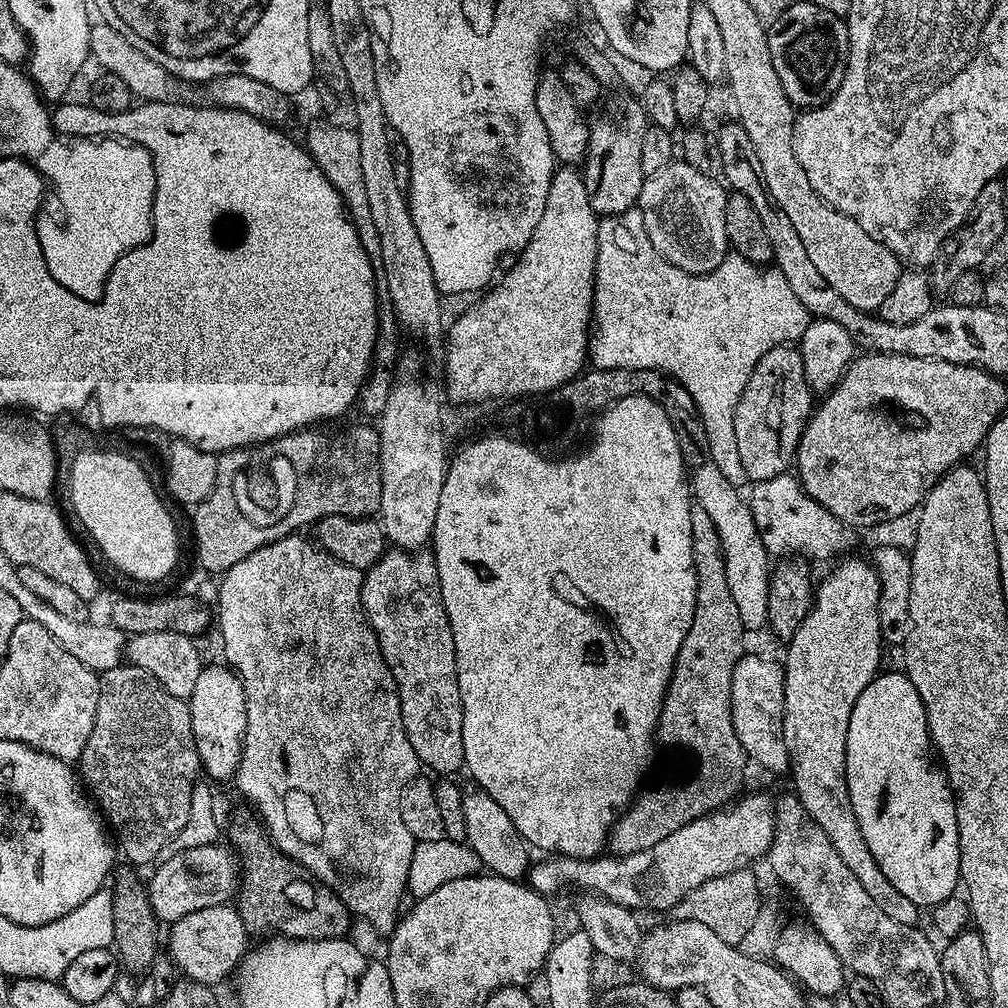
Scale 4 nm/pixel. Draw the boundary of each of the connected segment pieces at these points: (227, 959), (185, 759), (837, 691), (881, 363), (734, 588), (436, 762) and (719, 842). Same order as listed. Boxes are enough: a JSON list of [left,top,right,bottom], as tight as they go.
[[166,903,250,986],[78,662,202,866],[782,559,921,925],[794,354,1005,530],[690,462,770,633],[362,550,464,774],[530,795,774,912]]

